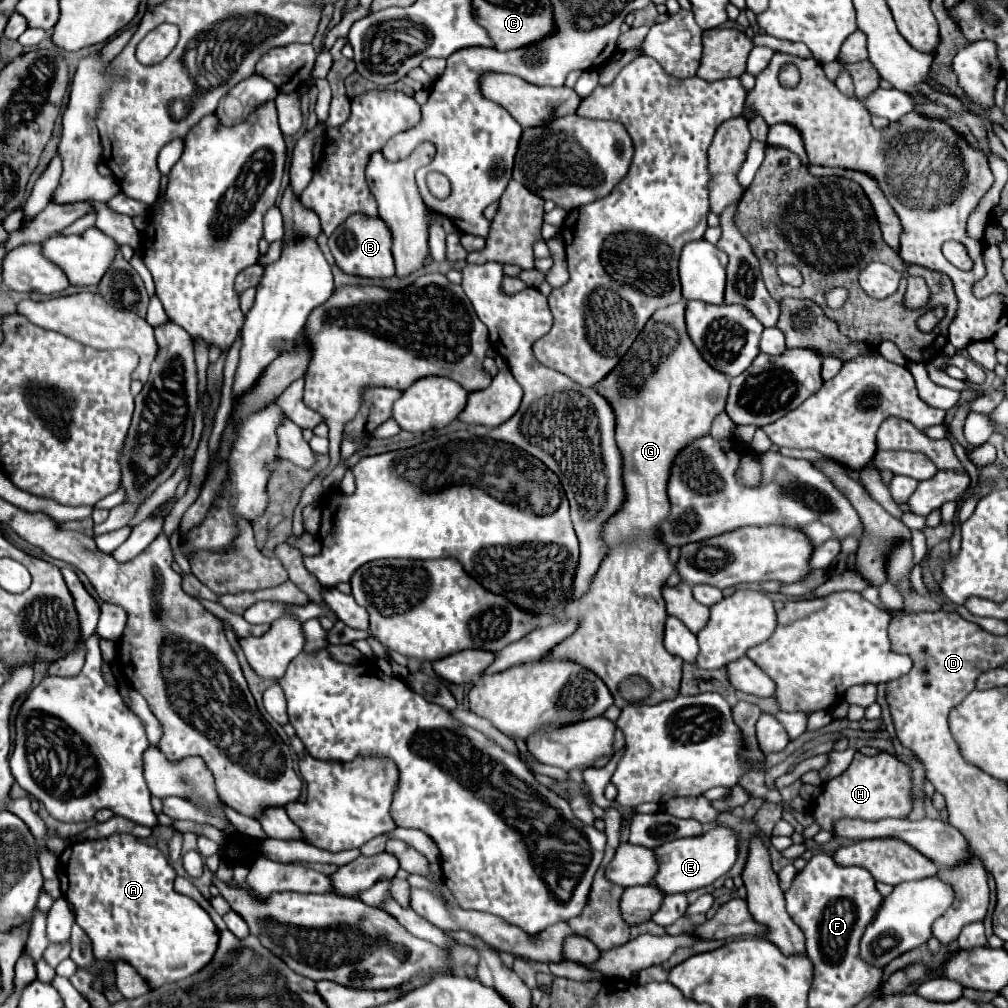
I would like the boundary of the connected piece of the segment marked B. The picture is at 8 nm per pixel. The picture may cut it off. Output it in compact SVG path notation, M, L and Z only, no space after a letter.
M352 214L334 230L328 242L336 264L346 274L358 274L366 278L390 278L394 274L394 258L392 258L392 234L386 222L382 218L364 216L364 214Z

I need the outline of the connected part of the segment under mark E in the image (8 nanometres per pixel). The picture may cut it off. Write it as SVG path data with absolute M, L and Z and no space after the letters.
M716 828L716 830L696 836L696 838L680 838L680 840L662 844L654 850L654 854L656 854L656 862L658 862L658 872L652 880L652 884L664 894L690 892L690 890L712 884L714 880L724 876L734 866L736 838L728 828Z

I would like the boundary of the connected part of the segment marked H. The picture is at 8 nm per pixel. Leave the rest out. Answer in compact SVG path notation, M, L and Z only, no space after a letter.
M856 752L848 770L822 784L822 792L814 800L814 822L832 832L832 826L840 818L860 818L878 822L884 818L908 818L912 812L912 768L892 754L864 756Z

